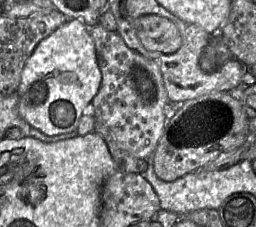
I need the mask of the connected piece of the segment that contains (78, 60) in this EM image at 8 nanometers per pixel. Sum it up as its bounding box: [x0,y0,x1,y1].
[17,19,101,136]

